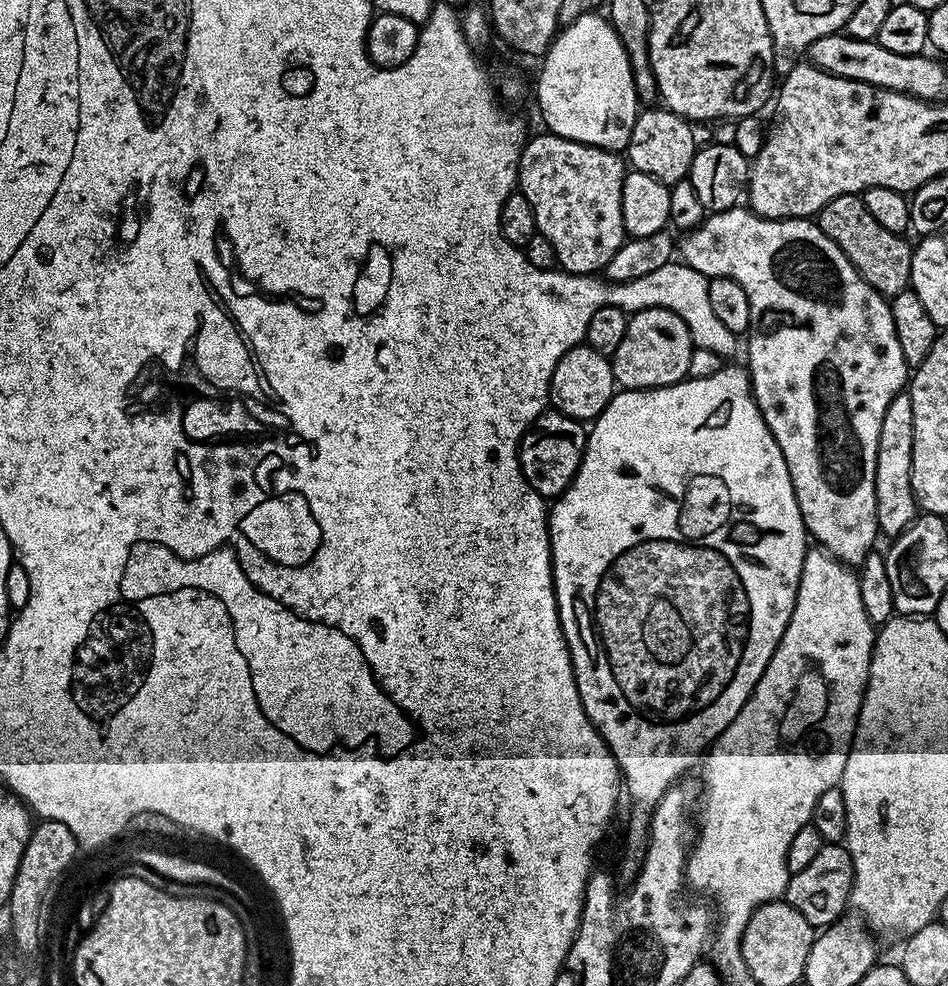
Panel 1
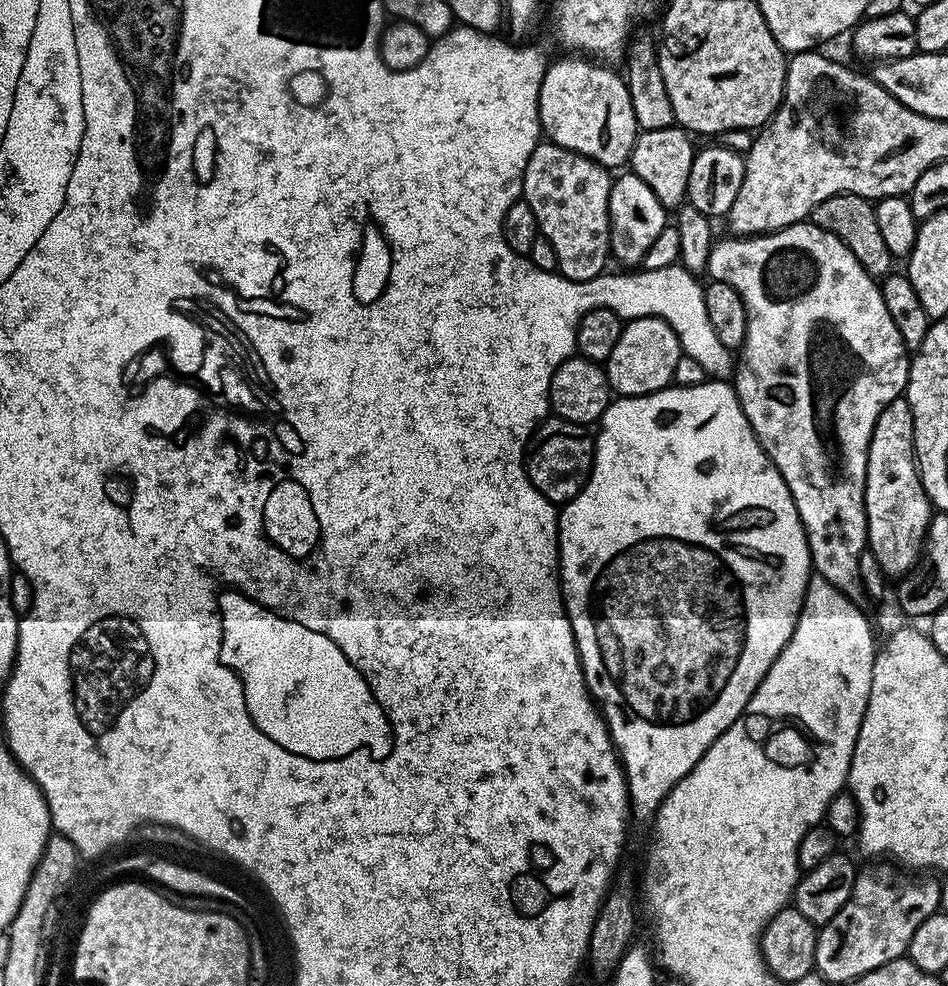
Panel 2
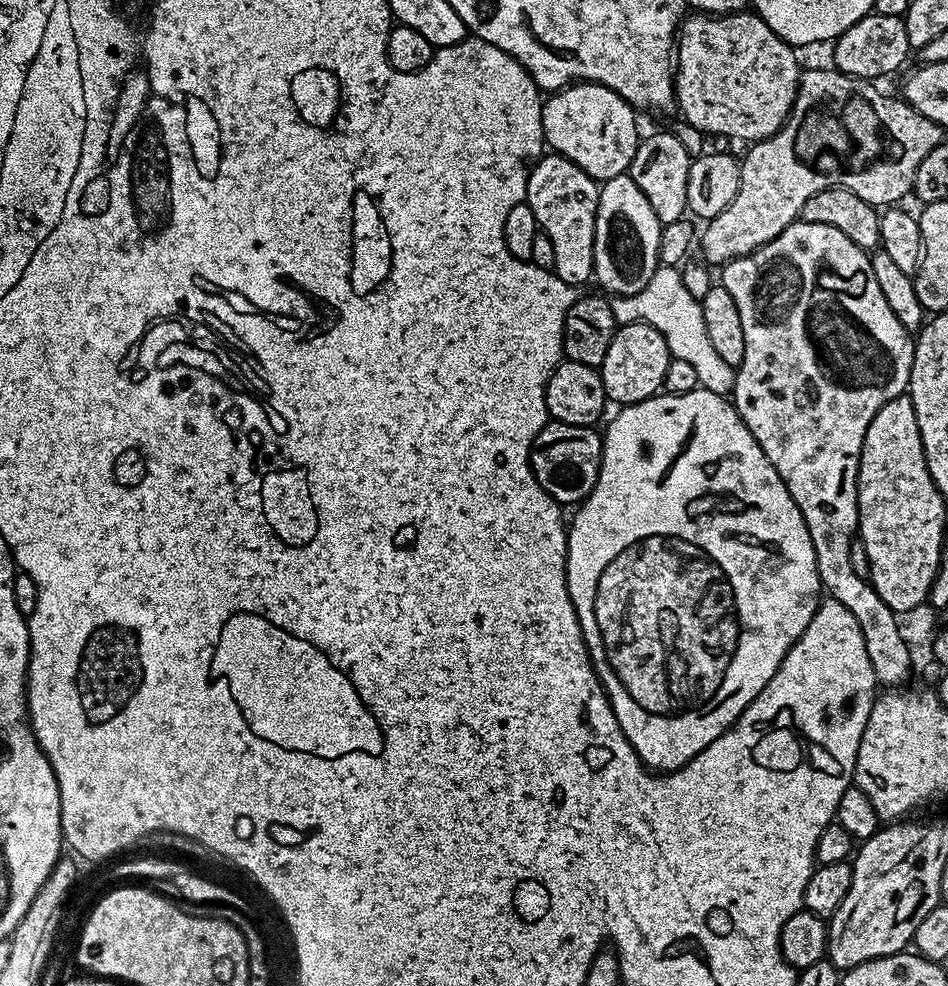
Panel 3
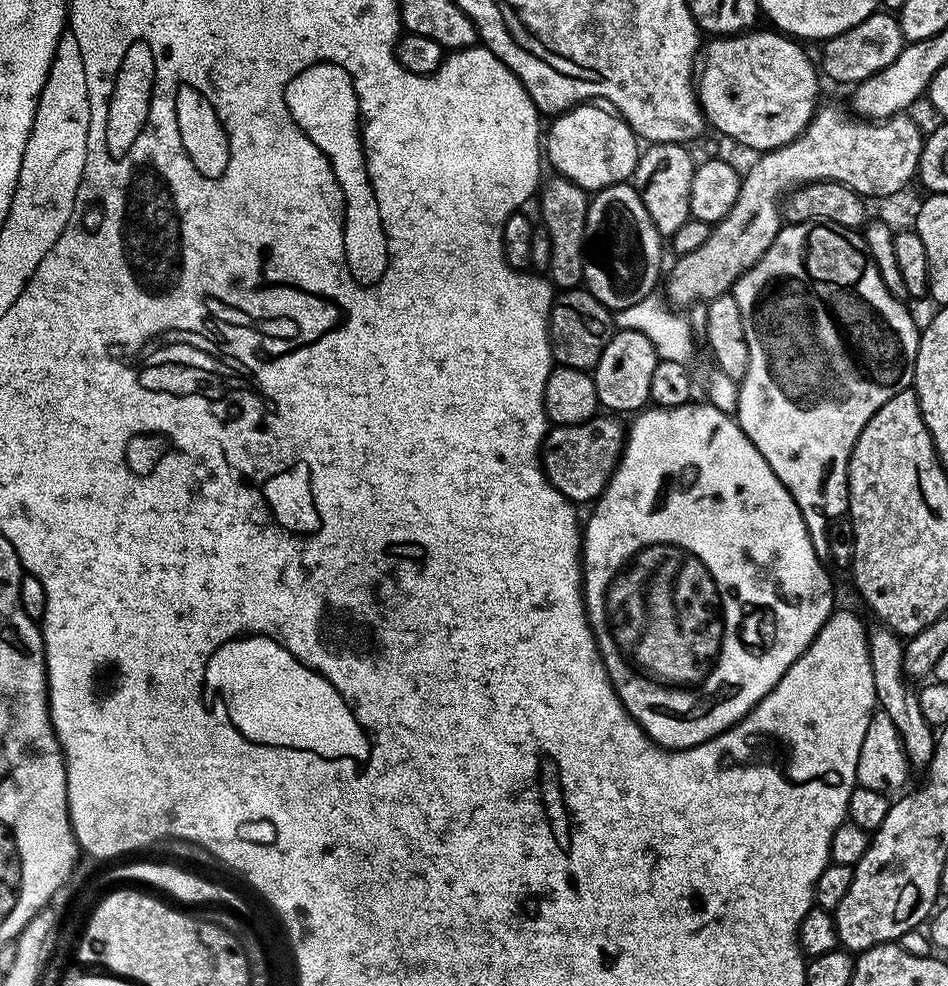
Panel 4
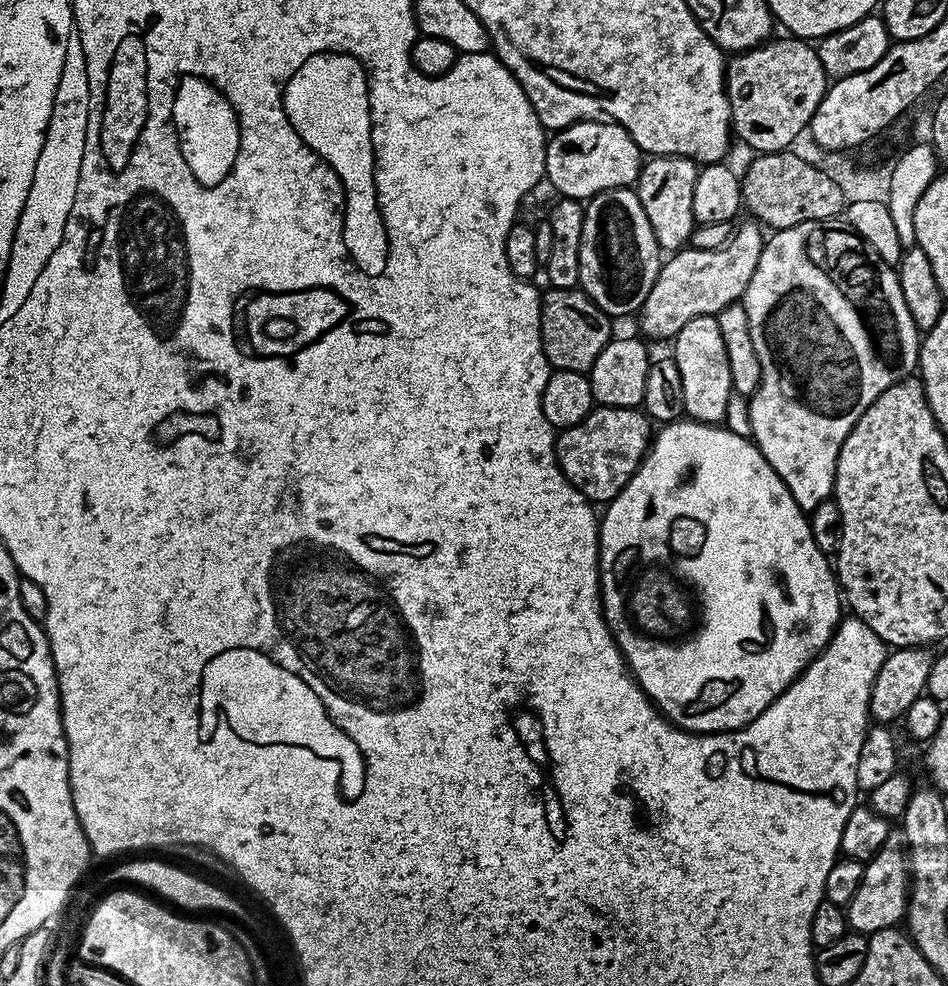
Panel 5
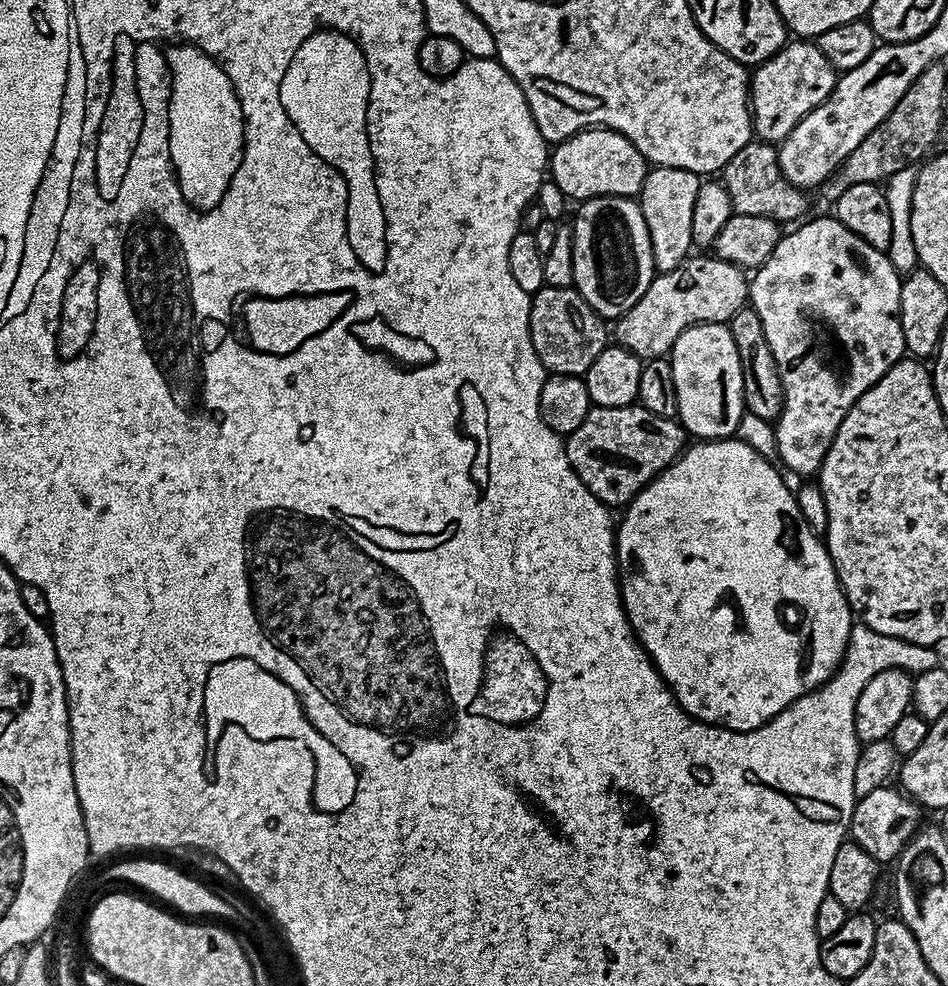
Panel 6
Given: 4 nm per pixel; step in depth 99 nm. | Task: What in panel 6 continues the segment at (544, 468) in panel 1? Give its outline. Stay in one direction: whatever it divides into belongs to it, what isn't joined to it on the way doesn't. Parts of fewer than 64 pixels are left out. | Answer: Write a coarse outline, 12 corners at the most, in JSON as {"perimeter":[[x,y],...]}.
{"perimeter":[[639,404],[589,409],[571,468],[624,508],[683,453],[687,432]]}

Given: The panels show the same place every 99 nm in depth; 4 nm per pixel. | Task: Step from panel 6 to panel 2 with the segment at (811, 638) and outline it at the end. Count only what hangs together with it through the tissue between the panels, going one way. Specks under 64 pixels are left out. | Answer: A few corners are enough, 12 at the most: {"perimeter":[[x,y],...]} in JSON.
{"perimeter":[[728,380],[608,405],[560,591],[630,820],[814,575]]}

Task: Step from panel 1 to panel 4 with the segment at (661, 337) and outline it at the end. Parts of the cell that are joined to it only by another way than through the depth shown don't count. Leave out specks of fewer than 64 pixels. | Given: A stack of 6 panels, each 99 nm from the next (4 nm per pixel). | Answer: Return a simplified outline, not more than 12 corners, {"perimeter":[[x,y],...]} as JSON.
{"perimeter":[[613,334],[594,369],[599,407],[639,413],[657,359],[646,334]]}

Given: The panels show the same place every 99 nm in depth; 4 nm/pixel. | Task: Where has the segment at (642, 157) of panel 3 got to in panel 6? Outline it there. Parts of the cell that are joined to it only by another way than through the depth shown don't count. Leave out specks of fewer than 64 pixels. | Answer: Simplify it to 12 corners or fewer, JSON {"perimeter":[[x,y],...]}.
{"perimeter":[[649,167],[638,193],[657,273],[693,251],[702,180]]}

